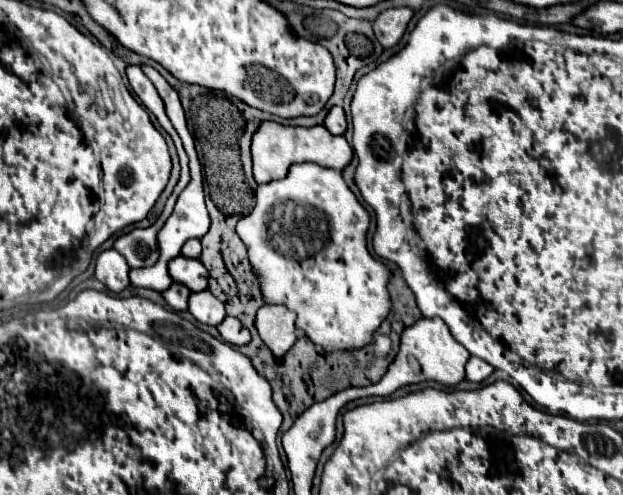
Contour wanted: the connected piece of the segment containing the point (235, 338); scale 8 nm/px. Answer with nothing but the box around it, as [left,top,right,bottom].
[217,317,251,345]

